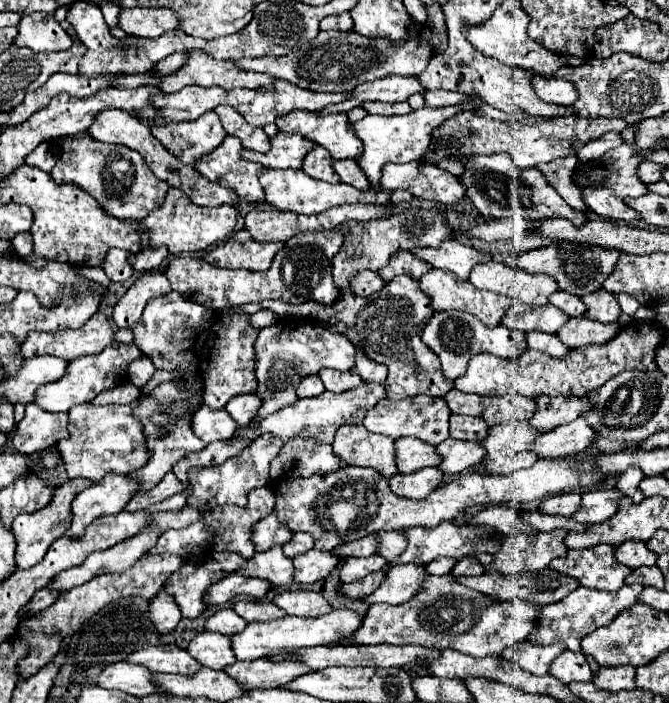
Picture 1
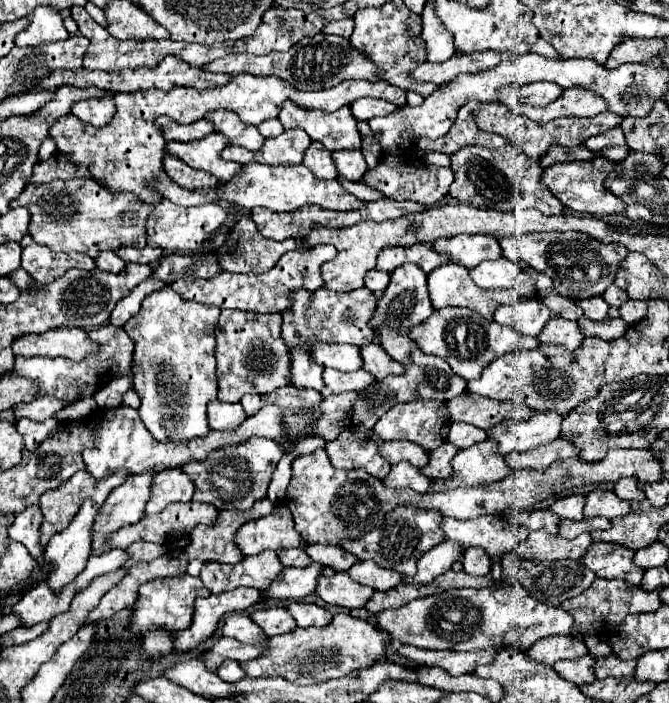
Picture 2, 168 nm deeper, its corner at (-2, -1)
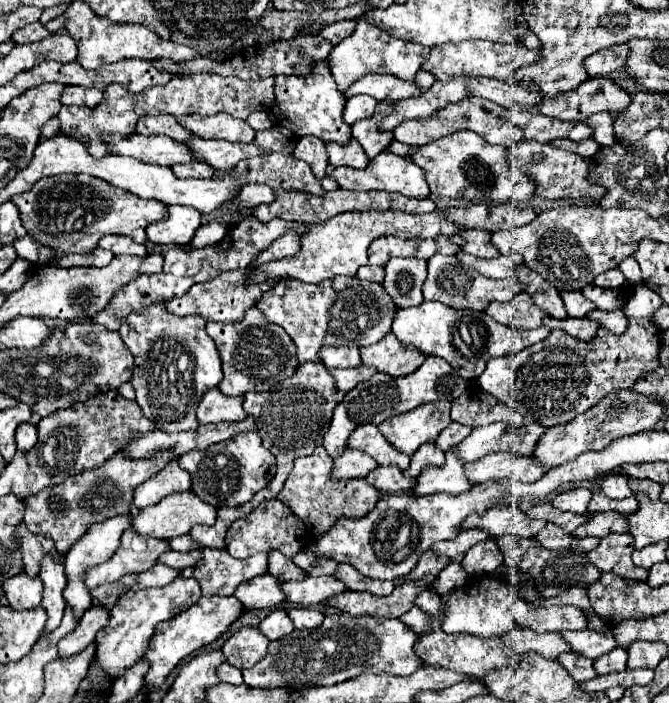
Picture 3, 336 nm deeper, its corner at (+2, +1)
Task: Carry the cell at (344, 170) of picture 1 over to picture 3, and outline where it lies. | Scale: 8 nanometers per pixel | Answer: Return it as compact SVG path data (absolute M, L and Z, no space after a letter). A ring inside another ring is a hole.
M349 140L349 144L339 146L329 142L327 144L327 154L329 154L329 164L331 166L349 166L349 168L367 168L367 164L371 162L365 154L365 150L361 148L361 144L357 140Z

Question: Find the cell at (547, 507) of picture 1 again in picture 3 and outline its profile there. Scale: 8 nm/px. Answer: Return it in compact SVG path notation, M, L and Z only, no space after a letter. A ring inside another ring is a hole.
M573 488L567 492L557 494L551 504L563 512L575 512L575 514L585 514L587 512L587 504L593 496L593 490L589 488Z

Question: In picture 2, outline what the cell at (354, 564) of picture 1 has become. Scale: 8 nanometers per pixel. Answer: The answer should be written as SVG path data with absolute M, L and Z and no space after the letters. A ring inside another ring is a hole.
M373 560L357 562L347 572L349 572L349 576L355 582L365 584L365 586L369 586L373 590L383 590L383 592L395 588L397 582L401 582L401 574L399 572L389 570L389 568L381 568Z

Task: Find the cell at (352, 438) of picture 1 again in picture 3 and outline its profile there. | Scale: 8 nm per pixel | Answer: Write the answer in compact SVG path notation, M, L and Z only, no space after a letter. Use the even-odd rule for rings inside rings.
M345 448L345 452L333 460L331 480L351 480L351 478L365 478L373 468L377 468L377 462L363 452L357 452L353 448Z

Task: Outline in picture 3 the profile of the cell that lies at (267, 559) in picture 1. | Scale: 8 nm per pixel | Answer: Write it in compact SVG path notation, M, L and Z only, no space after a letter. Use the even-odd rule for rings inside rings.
M205 548L193 578L199 582L203 596L231 596L241 582L261 574L267 574L267 554L263 552L249 560L237 560L225 550Z

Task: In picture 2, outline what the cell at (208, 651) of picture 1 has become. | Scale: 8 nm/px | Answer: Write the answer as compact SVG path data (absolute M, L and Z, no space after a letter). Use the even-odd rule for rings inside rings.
M225 658L219 666L217 666L217 674L221 676L221 680L225 682L237 682L245 676L245 672L241 670L239 662L237 660L231 660L231 658Z

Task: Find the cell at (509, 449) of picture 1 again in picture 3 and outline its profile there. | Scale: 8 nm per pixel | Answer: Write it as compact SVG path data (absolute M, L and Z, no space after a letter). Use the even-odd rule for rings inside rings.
M453 450L445 452L445 464L443 466L429 466L423 468L423 472L417 476L417 484L413 488L415 496L427 496L433 492L449 492L449 494L461 494L471 488L469 480L465 480L465 466L453 456Z

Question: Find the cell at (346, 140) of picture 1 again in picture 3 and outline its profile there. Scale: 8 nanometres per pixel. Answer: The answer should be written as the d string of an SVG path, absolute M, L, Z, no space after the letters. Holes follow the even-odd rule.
M315 62L309 76L275 76L275 104L279 110L279 124L297 136L317 136L323 142L337 142L345 146L351 138L351 126L341 118L345 96L337 90L333 74L325 62Z

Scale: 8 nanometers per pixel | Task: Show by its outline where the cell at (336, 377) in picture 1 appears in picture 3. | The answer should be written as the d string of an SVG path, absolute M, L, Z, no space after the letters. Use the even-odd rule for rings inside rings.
M357 366L357 368L329 368L329 372L335 376L337 380L337 388L339 392L349 392L351 388L355 388L359 382L369 380L377 368L373 366Z

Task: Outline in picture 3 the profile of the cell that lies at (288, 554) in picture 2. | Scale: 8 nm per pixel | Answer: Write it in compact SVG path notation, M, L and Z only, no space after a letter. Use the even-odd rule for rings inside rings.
M271 552L269 554L269 574L279 578L281 582L303 580L305 578L305 572L301 572L301 568L293 566L291 560L287 560L281 552Z

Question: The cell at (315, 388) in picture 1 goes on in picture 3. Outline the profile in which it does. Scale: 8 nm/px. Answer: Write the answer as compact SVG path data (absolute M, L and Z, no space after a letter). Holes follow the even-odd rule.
M335 276L329 280L323 280L319 284L307 284L301 280L279 280L273 288L269 288L261 300L257 302L257 308L263 312L265 320L279 324L285 328L285 332L291 336L291 340L297 346L297 360L299 364L303 362L319 362L319 348L321 346L343 346L343 344L357 344L357 346L367 346L373 342L379 342L389 330L391 322L395 318L397 306L391 300L391 296L385 292L381 284L361 280L357 276Z

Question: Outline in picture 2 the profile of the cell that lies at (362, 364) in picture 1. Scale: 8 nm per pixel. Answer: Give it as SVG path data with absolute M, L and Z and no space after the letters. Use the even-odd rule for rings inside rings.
M367 344L361 348L363 358L363 370L375 376L377 382L381 382L389 374L403 374L403 366L395 362L379 344Z

